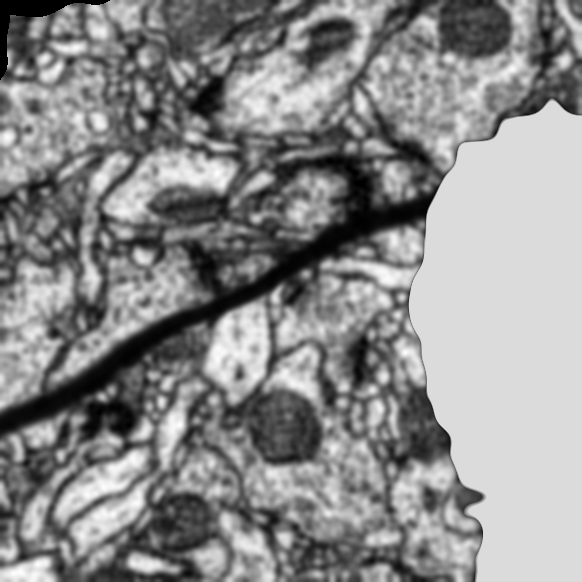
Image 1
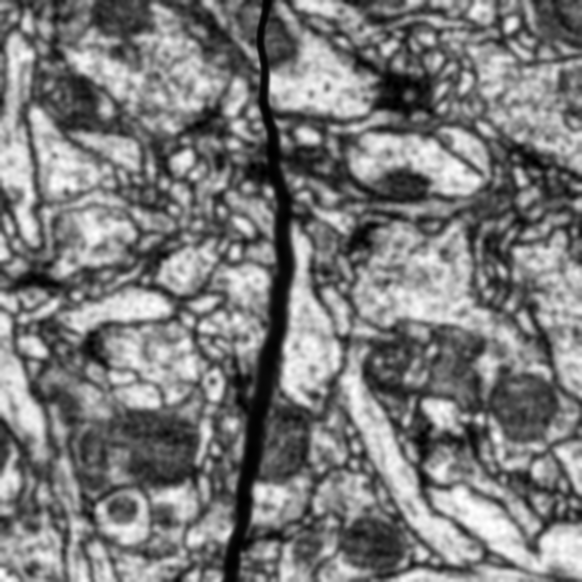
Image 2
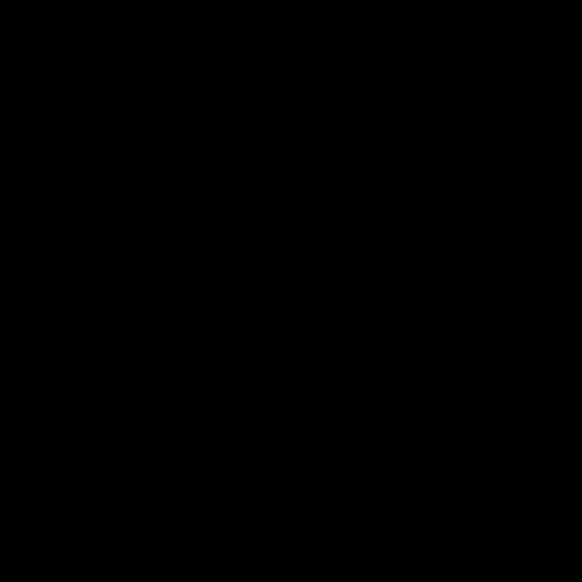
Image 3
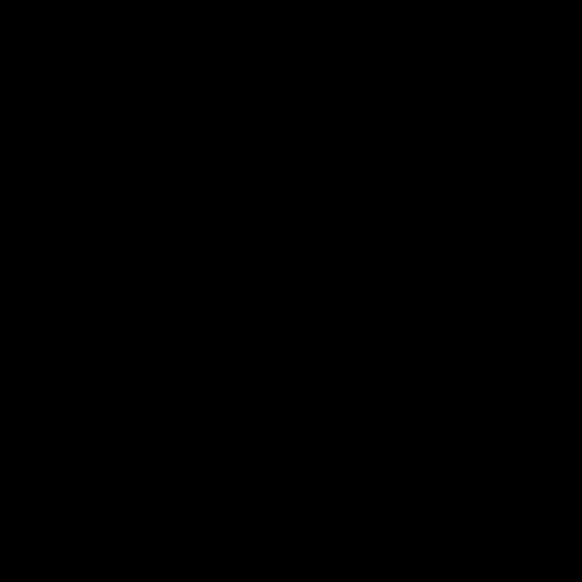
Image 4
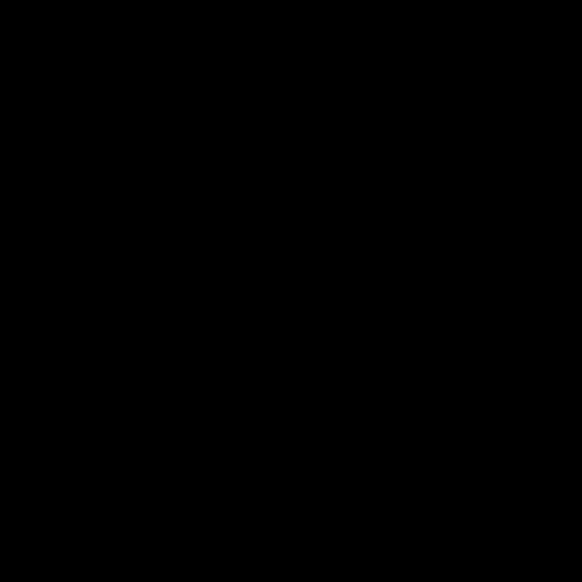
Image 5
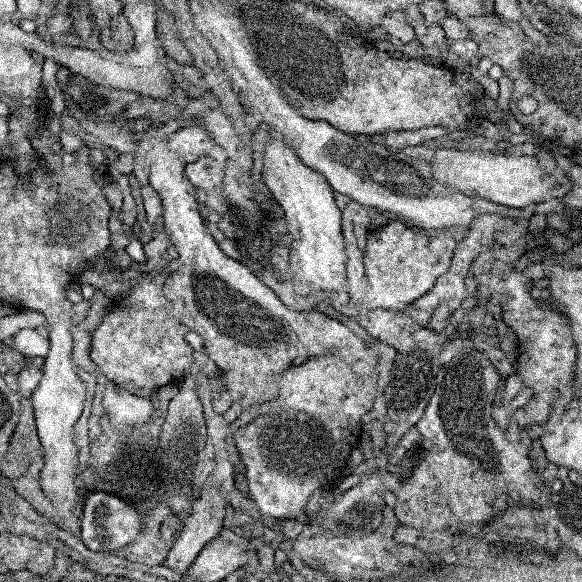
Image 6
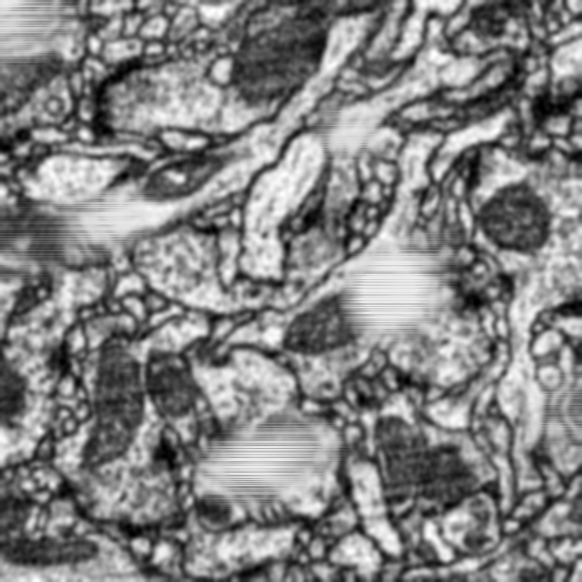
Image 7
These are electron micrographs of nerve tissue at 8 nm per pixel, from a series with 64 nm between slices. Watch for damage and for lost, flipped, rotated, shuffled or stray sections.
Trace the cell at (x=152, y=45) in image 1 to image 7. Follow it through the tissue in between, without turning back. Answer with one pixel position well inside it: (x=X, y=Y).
(x=148, y=6)

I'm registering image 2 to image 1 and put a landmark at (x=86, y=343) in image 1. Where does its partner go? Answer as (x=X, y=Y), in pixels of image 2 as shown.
(x=499, y=312)

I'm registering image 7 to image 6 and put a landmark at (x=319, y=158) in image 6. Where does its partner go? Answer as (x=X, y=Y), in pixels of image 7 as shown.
(x=262, y=158)

